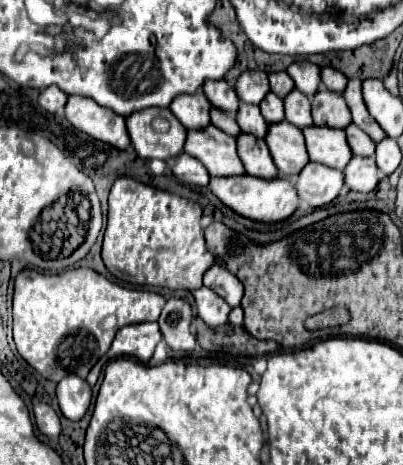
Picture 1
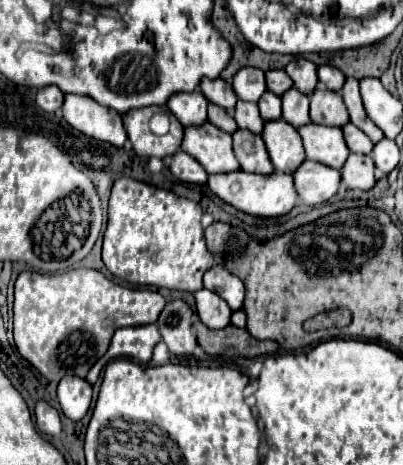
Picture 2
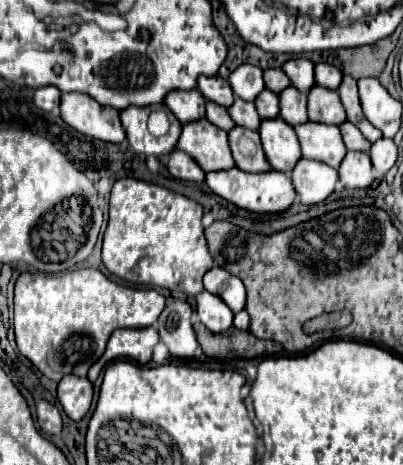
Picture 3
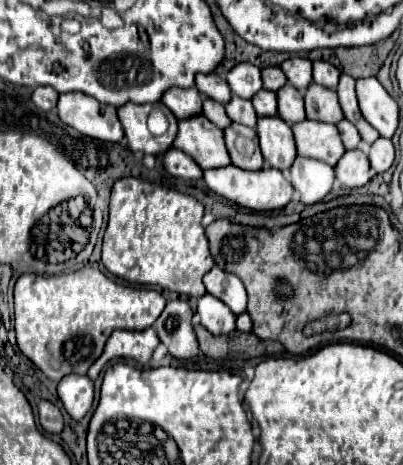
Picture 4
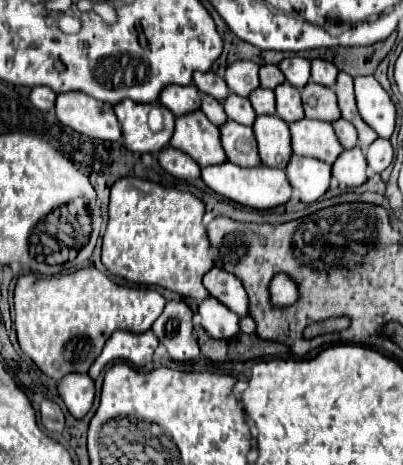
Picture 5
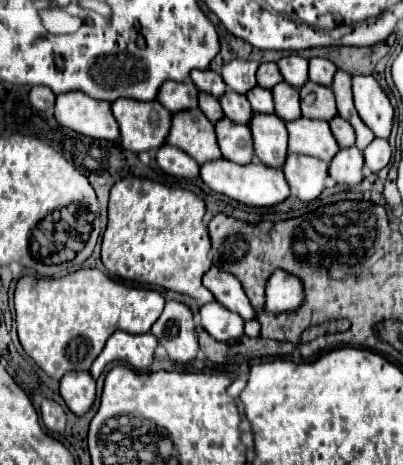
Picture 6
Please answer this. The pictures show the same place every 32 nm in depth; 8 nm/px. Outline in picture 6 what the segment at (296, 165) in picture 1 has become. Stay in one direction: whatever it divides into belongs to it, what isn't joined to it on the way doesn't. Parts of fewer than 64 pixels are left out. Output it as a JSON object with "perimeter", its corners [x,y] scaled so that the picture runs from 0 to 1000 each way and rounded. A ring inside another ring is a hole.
{"perimeter":[[[630,245],[620,275],[635,344],[675,361],[700,361],[715,335],[710,262],[680,245]]]}

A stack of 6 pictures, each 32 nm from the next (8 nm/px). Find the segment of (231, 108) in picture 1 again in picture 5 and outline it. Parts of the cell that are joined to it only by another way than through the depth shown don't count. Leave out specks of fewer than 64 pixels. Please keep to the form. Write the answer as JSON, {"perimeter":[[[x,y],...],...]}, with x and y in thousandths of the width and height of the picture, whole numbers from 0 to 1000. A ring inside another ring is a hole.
{"perimeter":[[[486,155],[481,181],[486,181],[486,189],[491,189],[501,202],[516,202],[516,206],[536,211],[541,219],[556,219],[556,215],[566,211],[566,202],[571,202],[566,181],[561,181],[541,159],[531,159],[531,155],[511,155],[511,159]]]}

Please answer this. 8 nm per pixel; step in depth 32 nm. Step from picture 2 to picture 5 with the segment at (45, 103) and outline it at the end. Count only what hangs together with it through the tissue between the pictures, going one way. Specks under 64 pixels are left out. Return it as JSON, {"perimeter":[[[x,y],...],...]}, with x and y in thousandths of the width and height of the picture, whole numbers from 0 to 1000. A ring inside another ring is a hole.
{"perimeter":[[[89,185],[74,202],[74,215],[94,237],[124,237],[139,224],[139,198],[119,185]]]}

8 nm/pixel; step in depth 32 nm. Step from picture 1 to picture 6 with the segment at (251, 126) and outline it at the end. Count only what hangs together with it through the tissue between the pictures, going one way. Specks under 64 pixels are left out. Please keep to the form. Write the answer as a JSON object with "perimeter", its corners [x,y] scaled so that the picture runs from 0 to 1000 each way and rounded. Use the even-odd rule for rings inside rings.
{"perimeter":[[[566,194],[551,211],[546,211],[546,224],[551,224],[551,237],[556,245],[591,262],[591,267],[620,267],[625,249],[630,249],[630,237],[620,232],[620,219],[610,206],[586,206],[586,198]]]}

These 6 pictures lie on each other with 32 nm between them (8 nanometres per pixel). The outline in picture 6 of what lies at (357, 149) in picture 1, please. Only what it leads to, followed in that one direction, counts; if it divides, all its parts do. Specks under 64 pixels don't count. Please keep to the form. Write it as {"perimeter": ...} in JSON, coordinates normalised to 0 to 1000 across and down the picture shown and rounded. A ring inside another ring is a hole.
{"perimeter":[[[834,249],[834,254],[819,258],[819,275],[824,275],[824,284],[829,284],[829,292],[834,292],[834,301],[839,301],[839,310],[844,310],[849,318],[878,314],[883,288],[878,288],[878,275],[873,275],[868,262],[859,262],[854,254]]]}

